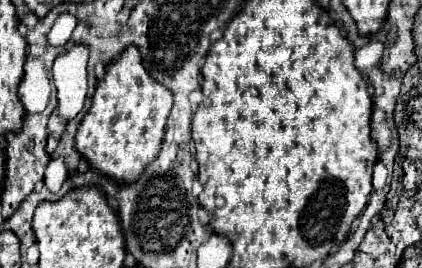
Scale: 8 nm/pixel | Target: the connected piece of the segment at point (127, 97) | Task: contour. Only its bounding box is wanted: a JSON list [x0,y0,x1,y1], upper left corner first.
[74,47,172,183]

